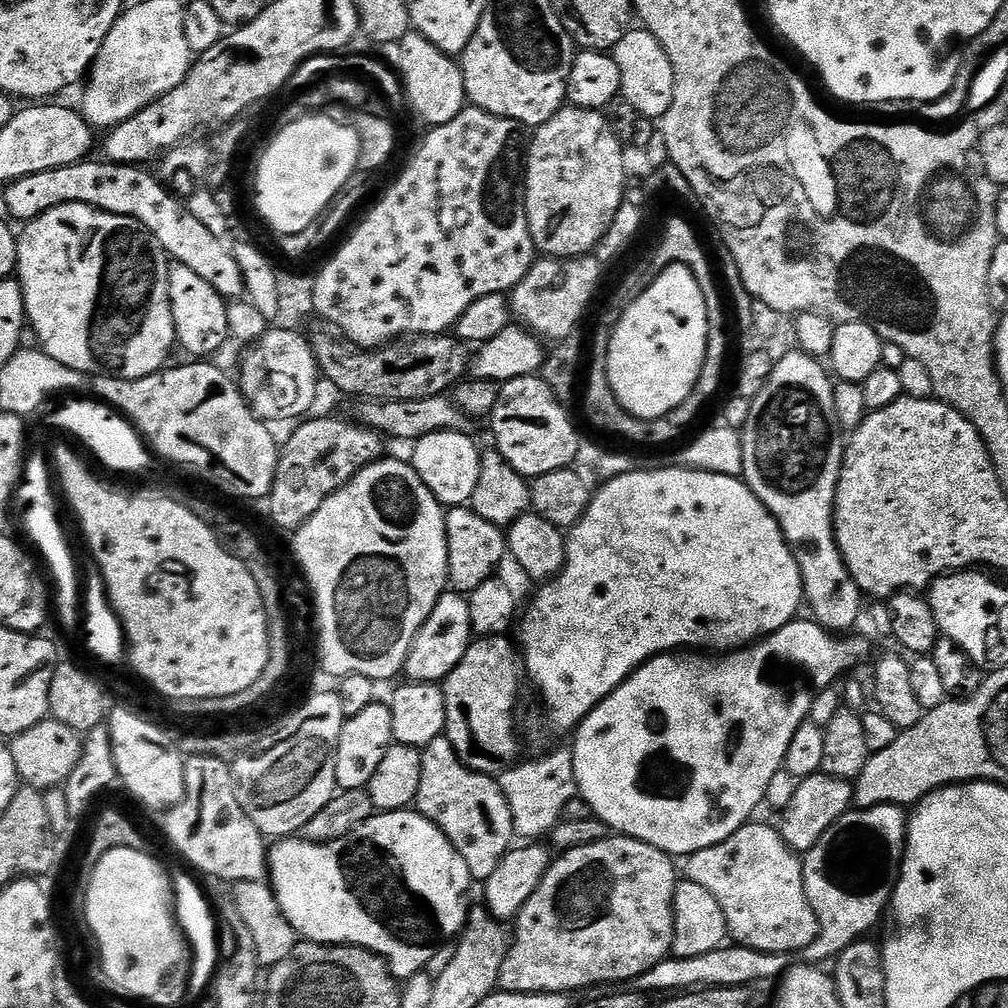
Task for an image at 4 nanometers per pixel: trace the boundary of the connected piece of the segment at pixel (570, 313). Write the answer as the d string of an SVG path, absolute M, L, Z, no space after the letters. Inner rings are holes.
M595 255L574 256L570 260L540 258L510 293L513 317L529 332L545 341L559 342L577 331L580 319L588 312L596 287L600 284L602 264Z

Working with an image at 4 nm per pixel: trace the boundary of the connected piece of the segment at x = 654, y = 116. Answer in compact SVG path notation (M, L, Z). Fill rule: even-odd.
M629 30L616 43L614 55L620 71L620 96L639 116L648 116L653 121L659 121L670 110L670 102L674 102L674 66L670 58L666 58L666 50L646 30Z

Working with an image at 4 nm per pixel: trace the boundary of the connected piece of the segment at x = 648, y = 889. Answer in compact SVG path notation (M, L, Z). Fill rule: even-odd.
M619 834L609 835L607 840L594 842L594 846L578 846L569 852L559 853L553 859L548 873L542 878L542 882L530 894L530 898L520 907L520 912L514 921L516 927L516 941L511 941L508 956L502 962L499 987L506 992L574 992L579 993L586 988L598 988L601 986L616 986L619 980L630 982L638 978L646 970L650 970L658 962L669 959L674 938L674 918L672 917L672 903L678 883L678 868L675 868L673 857L667 852L658 850L641 840L635 840L629 836Z

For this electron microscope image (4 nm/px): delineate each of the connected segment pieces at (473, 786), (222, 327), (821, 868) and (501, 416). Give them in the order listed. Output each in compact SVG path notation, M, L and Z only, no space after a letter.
M446 738L430 742L422 749L422 782L418 785L414 808L446 834L454 850L462 854L462 862L466 862L473 881L488 880L498 870L498 862L513 847L516 831L499 783L467 768Z
M175 262L168 265L168 281L170 282L170 302L174 314L174 330L176 343L185 348L192 358L212 358L221 348L229 343L226 310L229 301L224 299L214 286L209 286L190 266Z
M879 804L873 808L850 810L803 857L804 889L806 898L820 923L820 933L802 953L805 964L823 965L823 960L835 961L855 940L867 937L868 932L889 911L892 891L900 877L900 864L904 860L904 845L908 834L908 816L898 804Z
M531 375L514 378L500 384L500 393L498 402L494 406L490 417L492 424L492 436L496 451L518 470L525 478L535 478L542 474L550 474L554 470L562 470L569 466L575 465L576 455L582 443L582 437L576 433L576 428L572 425L572 420L568 417L569 409L554 398L554 390L546 386L546 382L541 380L539 375Z

